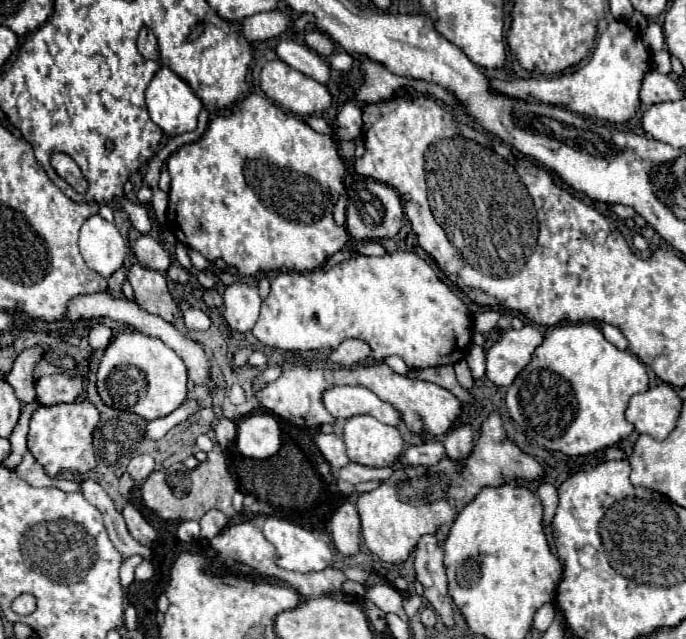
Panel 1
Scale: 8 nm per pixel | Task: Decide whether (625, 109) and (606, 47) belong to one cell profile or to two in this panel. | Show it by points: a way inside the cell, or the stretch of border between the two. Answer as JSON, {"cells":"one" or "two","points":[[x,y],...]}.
{"cells":"one","points":[[624,105]]}

